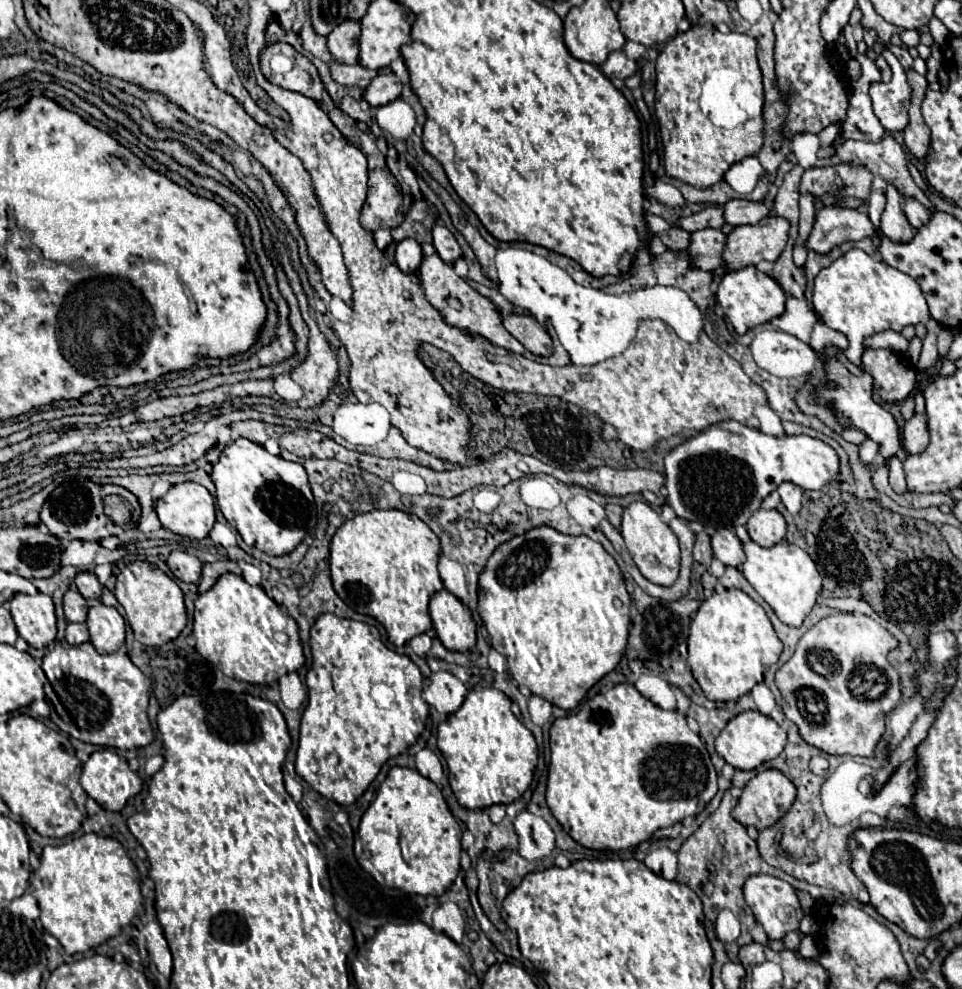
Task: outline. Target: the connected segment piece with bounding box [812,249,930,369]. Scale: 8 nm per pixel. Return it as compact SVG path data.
M850 249L814 279L812 307L824 325L848 337L848 349L842 349L846 361L862 369L864 339L882 331L902 331L906 325L926 323L930 313L918 283L906 273L884 261L872 259L860 249Z

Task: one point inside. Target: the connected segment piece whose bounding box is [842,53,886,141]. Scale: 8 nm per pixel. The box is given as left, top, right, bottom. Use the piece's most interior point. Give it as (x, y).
(862, 124)

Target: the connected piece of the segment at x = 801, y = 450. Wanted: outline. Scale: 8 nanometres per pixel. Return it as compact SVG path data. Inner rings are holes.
M720 421L674 447L664 457L664 467L668 471L668 475L664 473L664 477L668 477L668 503L678 517L686 521L700 521L704 527L734 529L738 525L746 525L750 515L760 509L764 497L784 481L790 481L802 489L822 489L826 483L836 481L838 455L832 447L808 435L770 437L738 421Z

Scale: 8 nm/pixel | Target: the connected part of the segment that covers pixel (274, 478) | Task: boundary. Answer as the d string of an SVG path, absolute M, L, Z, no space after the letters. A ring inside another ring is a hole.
M244 437L230 443L222 451L218 463L214 463L210 477L212 477L212 483L216 485L218 507L224 513L224 517L228 519L228 523L238 529L238 533L242 535L242 539L248 545L264 551L266 555L286 555L286 553L294 551L294 547L304 539L306 533L310 533L310 529L316 523L314 497L312 497L304 467L300 463L292 463L282 457L270 455L258 443L252 443Z

